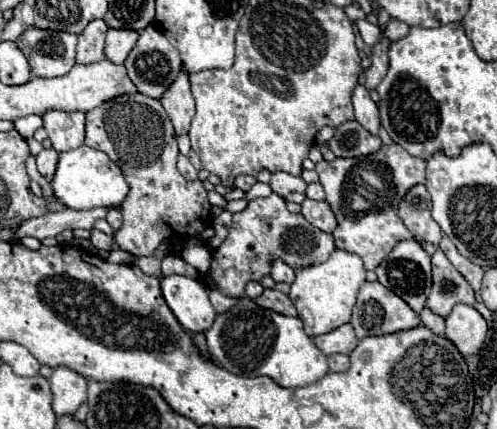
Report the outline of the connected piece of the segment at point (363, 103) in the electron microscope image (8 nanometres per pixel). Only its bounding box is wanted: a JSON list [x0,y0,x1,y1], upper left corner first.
[353,85,379,135]

